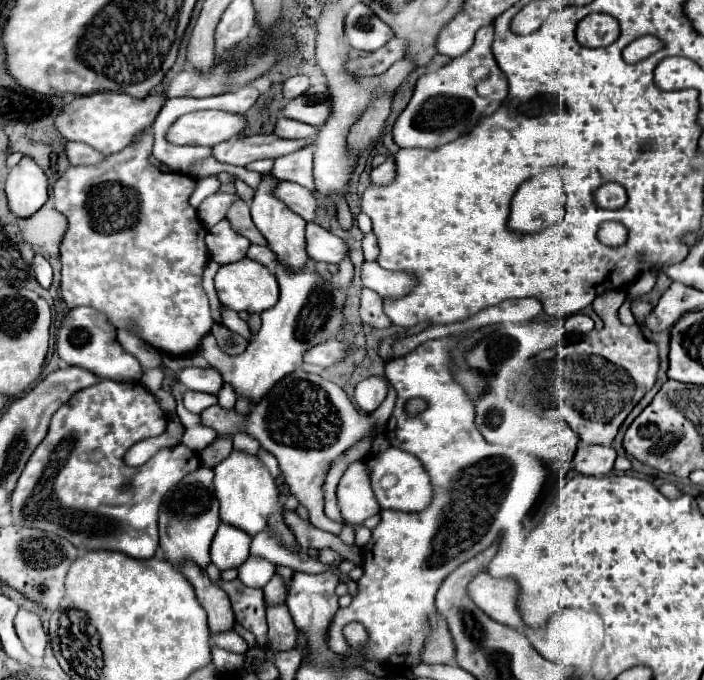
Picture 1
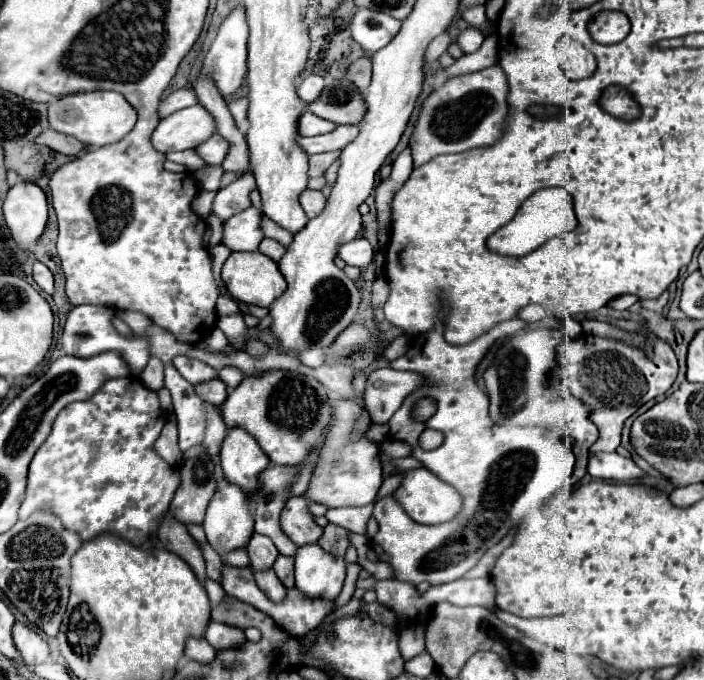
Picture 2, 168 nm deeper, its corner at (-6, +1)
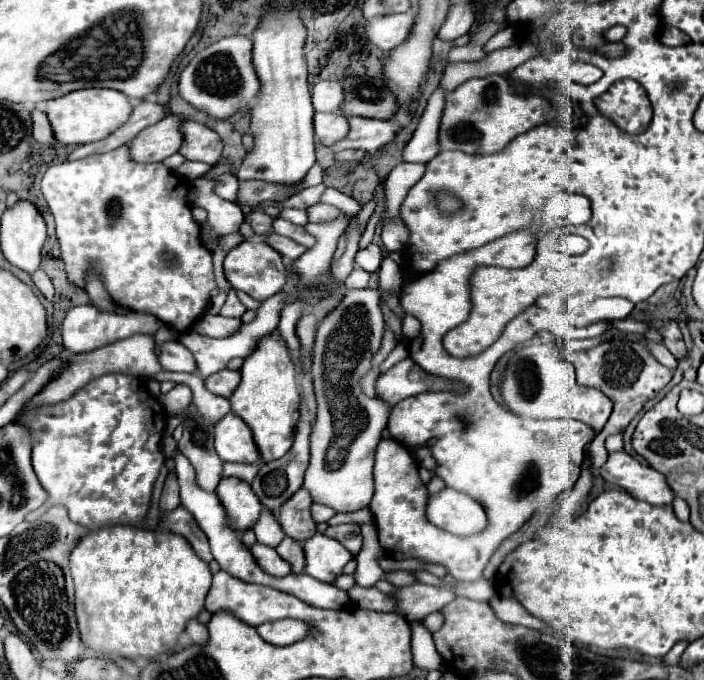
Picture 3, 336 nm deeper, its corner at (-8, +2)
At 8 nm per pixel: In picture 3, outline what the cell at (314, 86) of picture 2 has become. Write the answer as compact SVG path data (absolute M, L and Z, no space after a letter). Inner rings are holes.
M324 80L312 88L312 104L316 112L340 112L344 104L344 88L340 82Z

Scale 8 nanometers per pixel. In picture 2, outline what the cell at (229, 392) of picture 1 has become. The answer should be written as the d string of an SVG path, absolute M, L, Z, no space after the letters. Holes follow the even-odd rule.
M224 367L224 369L218 371L218 379L224 381L228 389L236 389L240 385L240 381L244 379L244 375L236 367Z

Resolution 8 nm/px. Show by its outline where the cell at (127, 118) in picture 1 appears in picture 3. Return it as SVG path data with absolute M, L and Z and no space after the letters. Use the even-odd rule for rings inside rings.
M86 88L86 90L74 90L66 96L52 98L46 102L46 116L50 120L54 138L62 144L88 144L102 140L110 136L114 130L118 130L132 114L130 100L118 92L108 88Z

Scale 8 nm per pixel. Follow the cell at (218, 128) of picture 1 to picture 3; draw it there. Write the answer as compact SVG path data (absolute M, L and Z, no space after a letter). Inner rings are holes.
M170 114L154 126L144 128L136 138L128 142L130 158L134 162L162 162L164 158L178 152L178 144L182 144L182 136L178 136L178 128L174 128L174 120L178 114Z

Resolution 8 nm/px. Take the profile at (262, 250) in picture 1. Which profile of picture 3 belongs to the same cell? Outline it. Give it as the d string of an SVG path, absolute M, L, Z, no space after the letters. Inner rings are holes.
M270 234L270 236L266 238L266 242L268 242L274 250L278 250L278 252L284 256L284 260L288 260L288 262L300 258L300 256L306 252L306 246L294 242L294 240L286 238L286 236L280 236L280 234Z

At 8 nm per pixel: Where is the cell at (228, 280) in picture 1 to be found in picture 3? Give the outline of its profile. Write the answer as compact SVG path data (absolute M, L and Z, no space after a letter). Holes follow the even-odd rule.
M244 240L236 248L232 248L224 258L224 276L234 290L242 290L258 302L264 302L268 296L274 296L286 284L286 266L282 256L266 242L250 242Z

